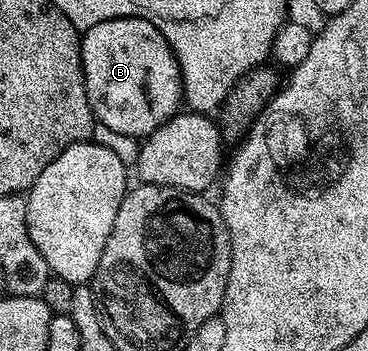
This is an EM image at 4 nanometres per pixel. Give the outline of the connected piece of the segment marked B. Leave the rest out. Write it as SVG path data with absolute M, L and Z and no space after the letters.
M125 16L85 29L81 37L86 93L98 124L131 138L145 138L164 122L178 115L184 104L182 68L178 65L178 57L166 41L165 31L159 25L142 16Z

